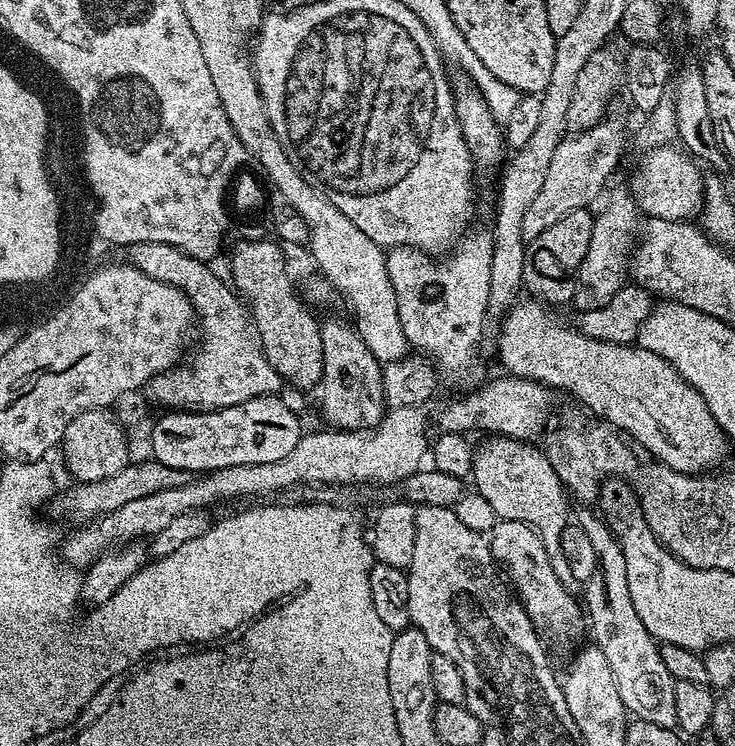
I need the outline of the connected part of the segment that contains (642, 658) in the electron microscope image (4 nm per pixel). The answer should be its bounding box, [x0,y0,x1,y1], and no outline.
[574,506,677,729]

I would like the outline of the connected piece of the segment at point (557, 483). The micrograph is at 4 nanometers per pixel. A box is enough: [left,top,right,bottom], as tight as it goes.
[471,435,572,581]

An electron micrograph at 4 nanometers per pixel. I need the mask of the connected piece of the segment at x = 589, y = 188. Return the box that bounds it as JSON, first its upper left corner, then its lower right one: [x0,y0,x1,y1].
[522,122,624,241]

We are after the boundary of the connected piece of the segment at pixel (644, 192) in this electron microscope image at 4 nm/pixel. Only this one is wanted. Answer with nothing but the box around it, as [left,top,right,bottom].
[630,146,705,221]

